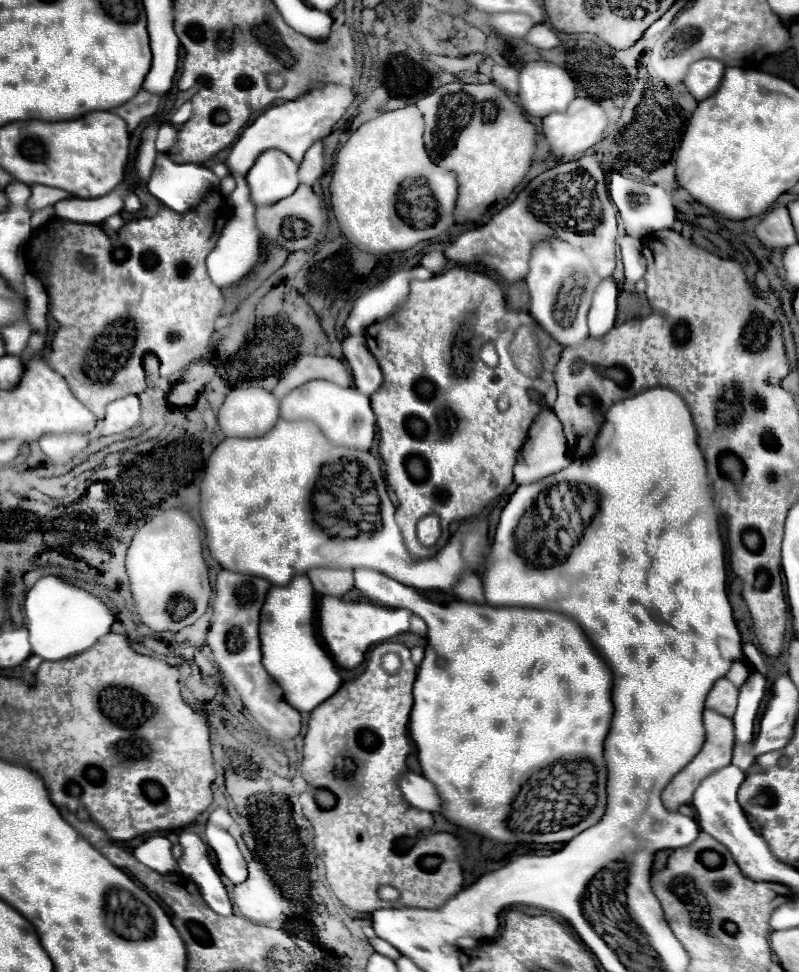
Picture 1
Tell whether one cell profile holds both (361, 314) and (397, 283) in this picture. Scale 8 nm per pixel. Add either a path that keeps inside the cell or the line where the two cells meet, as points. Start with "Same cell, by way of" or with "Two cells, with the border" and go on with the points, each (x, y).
Same cell, by way of (380, 301)

